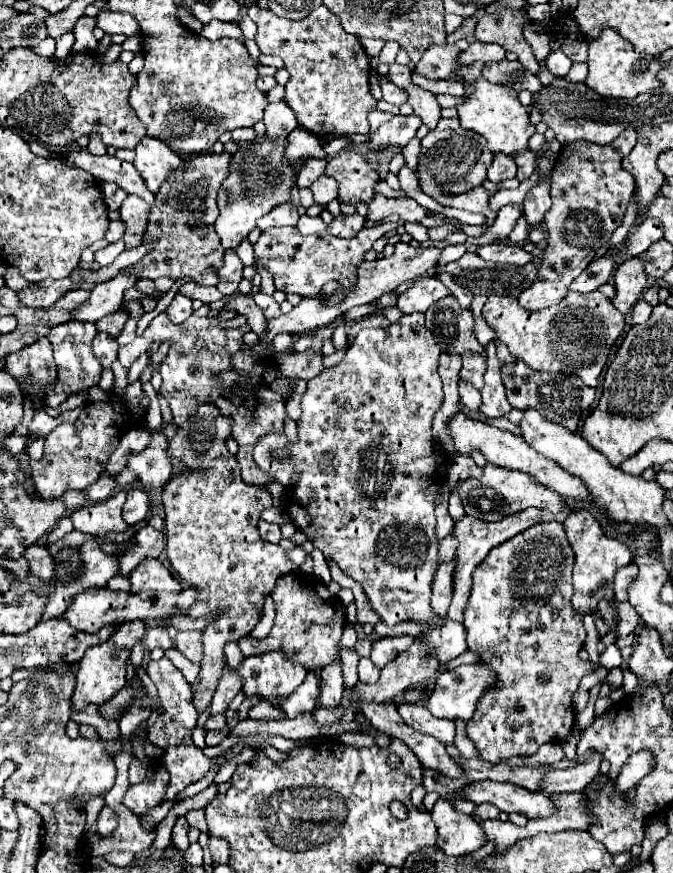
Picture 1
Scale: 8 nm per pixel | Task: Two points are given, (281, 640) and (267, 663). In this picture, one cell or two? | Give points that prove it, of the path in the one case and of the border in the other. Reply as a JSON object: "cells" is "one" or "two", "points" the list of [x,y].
{"cells":"two","points":[[245,658],[277,650],[283,653],[289,661],[305,667],[310,674]]}

